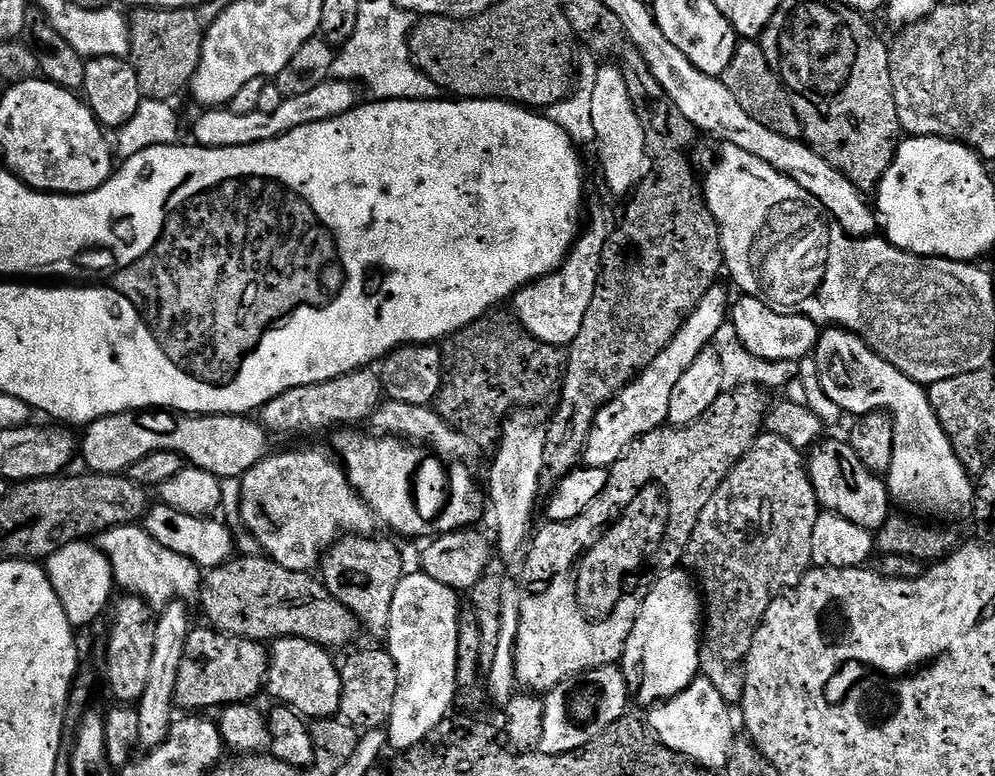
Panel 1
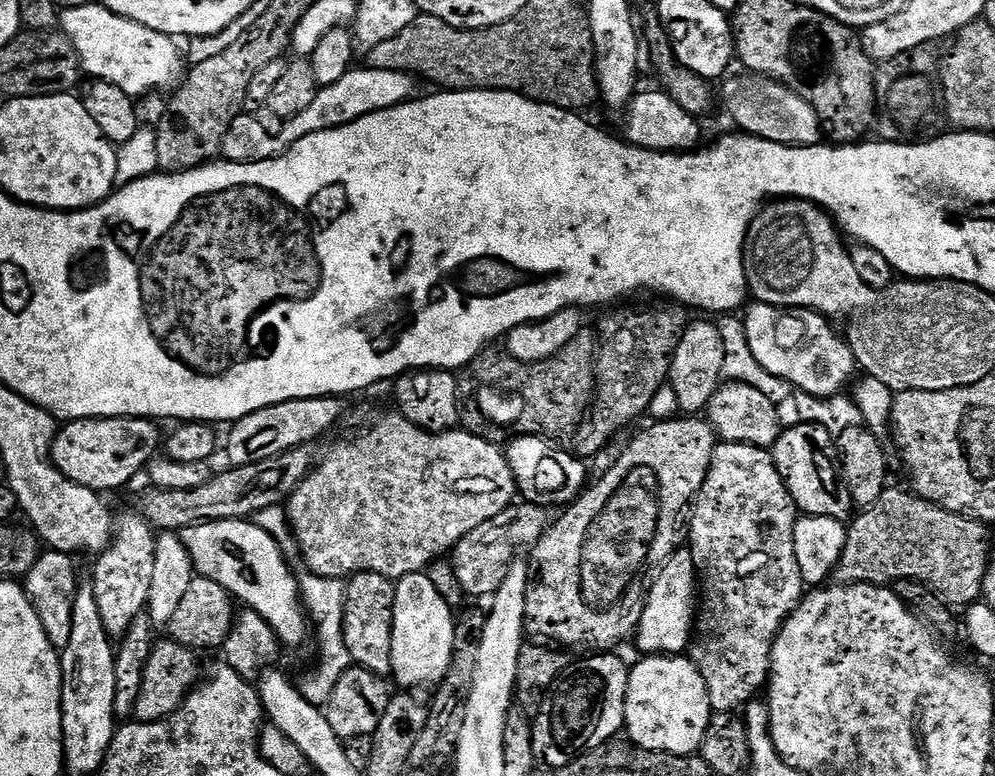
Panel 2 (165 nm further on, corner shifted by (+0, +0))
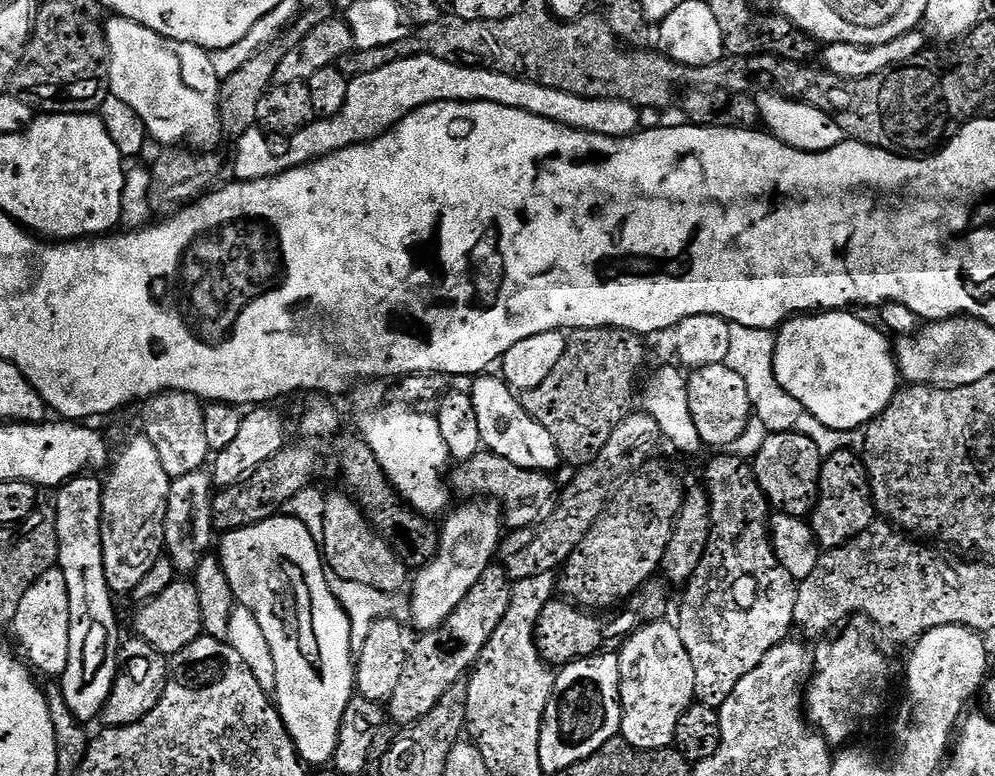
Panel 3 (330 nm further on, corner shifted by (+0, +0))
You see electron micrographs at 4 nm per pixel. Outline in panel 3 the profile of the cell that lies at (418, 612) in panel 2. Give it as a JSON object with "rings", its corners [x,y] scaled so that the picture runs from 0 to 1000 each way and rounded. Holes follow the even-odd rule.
{"rings":[[[466,647],[458,661],[455,659],[442,680],[442,707],[428,731],[421,733],[413,749],[413,803],[422,808],[423,816],[434,814],[456,791],[460,776],[472,765],[472,755],[499,720],[505,695],[505,660],[494,647]]]}

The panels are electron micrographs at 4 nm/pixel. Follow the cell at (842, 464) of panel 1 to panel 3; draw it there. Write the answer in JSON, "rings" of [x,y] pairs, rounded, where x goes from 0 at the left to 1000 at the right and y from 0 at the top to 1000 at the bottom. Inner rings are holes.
{"rings":[[[799,554],[794,557],[778,557],[772,561],[770,564],[770,570],[766,570],[766,580],[762,580],[762,585],[755,594],[756,608],[760,613],[760,620],[762,621],[762,626],[764,630],[768,633],[768,640],[772,644],[773,651],[777,656],[787,657],[791,664],[794,665],[803,665],[805,668],[811,666],[813,661],[815,661],[818,653],[818,646],[820,642],[820,635],[824,633],[824,601],[826,597],[826,589],[823,582],[822,575],[818,572],[812,563],[808,563],[804,557]]]}

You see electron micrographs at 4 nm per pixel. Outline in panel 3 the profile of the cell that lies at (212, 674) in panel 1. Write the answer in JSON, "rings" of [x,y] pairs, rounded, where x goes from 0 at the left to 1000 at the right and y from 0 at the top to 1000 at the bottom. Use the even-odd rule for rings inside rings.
{"rings":[[[140,822],[126,823],[119,843],[119,860],[115,884],[111,889],[111,899],[107,899],[107,910],[101,916],[99,927],[105,938],[126,938],[139,930],[163,899],[169,883],[169,851],[162,840],[155,838],[146,825]]]}

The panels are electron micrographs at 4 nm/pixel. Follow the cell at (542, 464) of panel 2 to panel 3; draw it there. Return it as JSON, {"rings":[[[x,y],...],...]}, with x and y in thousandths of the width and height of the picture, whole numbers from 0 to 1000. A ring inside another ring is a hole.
{"rings":[[[483,482],[473,491],[472,509],[476,518],[476,530],[480,539],[480,555],[484,558],[484,570],[486,577],[491,582],[495,582],[497,588],[509,590],[513,595],[517,595],[517,601],[528,603],[534,608],[558,610],[559,602],[564,602],[563,582],[559,579],[557,564],[553,564],[553,559],[549,555],[549,549],[541,549],[541,544],[537,544],[537,539],[533,539],[533,534],[529,534],[529,528],[523,522],[520,506],[512,500],[509,491],[502,483]]]}

